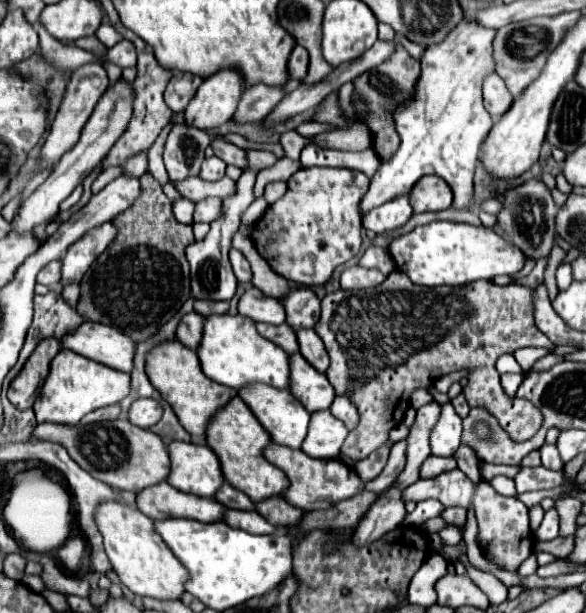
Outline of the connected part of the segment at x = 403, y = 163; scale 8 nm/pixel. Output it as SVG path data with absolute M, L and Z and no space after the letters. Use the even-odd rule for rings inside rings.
M462 21L444 41L424 49L420 59L422 71L412 97L392 111L400 135L400 147L388 159L378 157L378 171L362 199L362 215L392 197L408 193L422 175L438 175L452 187L454 209L468 209L474 203L474 169L478 151L492 129L492 117L482 103L482 73L486 73L486 69L494 71L494 33L494 29L482 29L472 21Z

